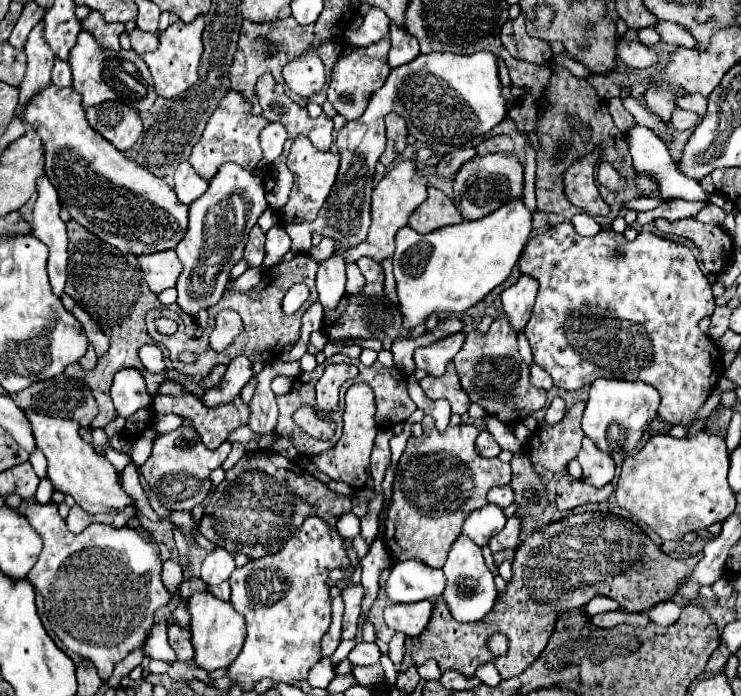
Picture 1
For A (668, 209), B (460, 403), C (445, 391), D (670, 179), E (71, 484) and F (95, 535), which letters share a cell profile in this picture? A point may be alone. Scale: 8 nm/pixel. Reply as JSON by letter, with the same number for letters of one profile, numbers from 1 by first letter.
{"A":1,"B":2,"C":2,"D":3,"E":4,"F":5}

